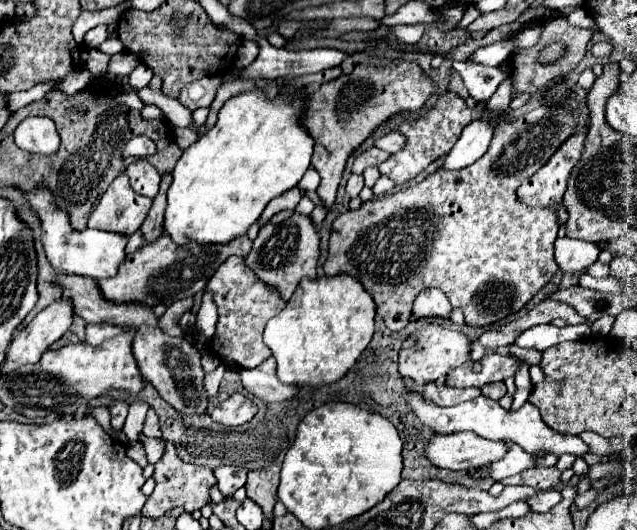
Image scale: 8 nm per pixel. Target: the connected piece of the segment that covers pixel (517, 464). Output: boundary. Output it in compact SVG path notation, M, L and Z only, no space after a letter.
M510 444L510 452L506 452L506 456L502 460L488 464L486 472L494 480L504 480L504 478L518 474L532 466L554 466L556 460L558 460L558 456L538 456L536 458L536 456L524 452L522 448L518 448L516 444Z

